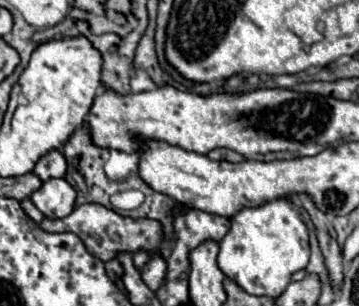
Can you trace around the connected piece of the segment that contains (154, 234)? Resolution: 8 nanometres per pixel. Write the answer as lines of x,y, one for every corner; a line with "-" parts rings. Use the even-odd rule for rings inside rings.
80,205
74,207
74,211
62,219
44,219
42,229
46,229
48,233
64,233
70,231
74,235
78,235
86,249
90,253
94,253
94,257
98,257
100,261
110,261
112,257
116,257
122,251
128,253
136,253
140,249
144,249
148,255
160,251
162,247
162,225
156,219
132,219
132,217
122,217
112,209
106,209
102,205

